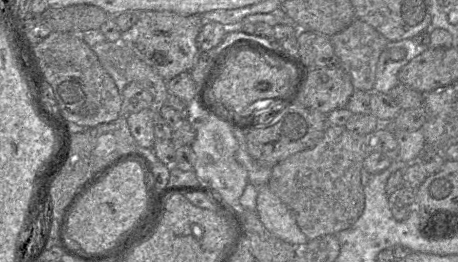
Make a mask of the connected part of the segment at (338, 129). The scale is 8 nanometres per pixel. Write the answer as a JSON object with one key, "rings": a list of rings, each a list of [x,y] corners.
{"rings":[[[381,125],[366,135],[354,134],[345,126],[329,126],[314,147],[295,153],[273,166],[267,185],[289,208],[309,241],[337,234],[352,226],[363,212],[361,170],[363,161],[373,152],[381,152],[391,160],[398,159],[399,145],[388,125]]]}

